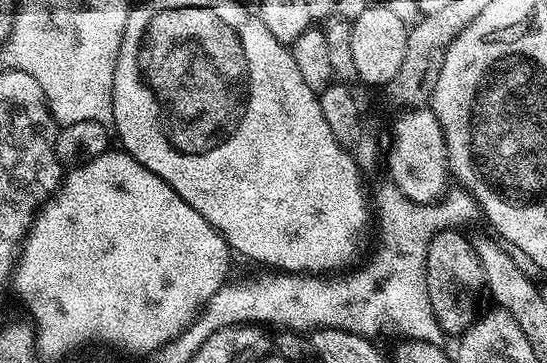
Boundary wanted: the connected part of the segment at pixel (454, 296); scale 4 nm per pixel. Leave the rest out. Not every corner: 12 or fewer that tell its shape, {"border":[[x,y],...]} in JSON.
{"border":[[460,230],[426,254],[428,301],[445,334],[478,319],[482,262]]}

